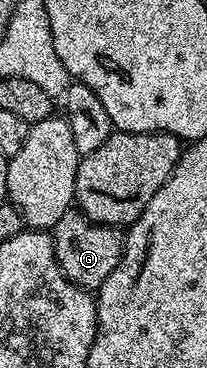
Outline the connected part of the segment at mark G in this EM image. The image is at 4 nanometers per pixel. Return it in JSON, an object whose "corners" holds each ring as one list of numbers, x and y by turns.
{"corners":[[70,207,55,223,51,230,55,259,63,271,65,278,81,289,96,291,102,283,119,267,121,256,125,250,125,239,120,228,111,225,96,225,89,221,76,208]]}

